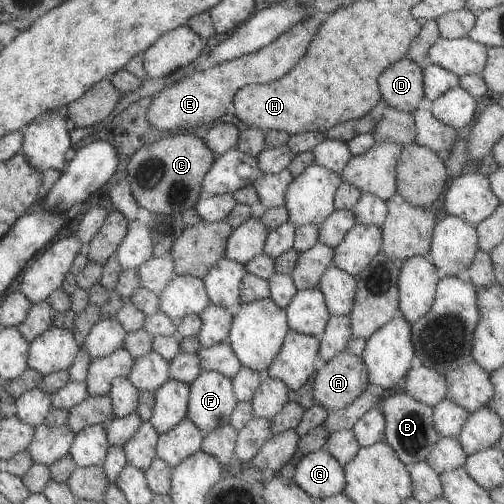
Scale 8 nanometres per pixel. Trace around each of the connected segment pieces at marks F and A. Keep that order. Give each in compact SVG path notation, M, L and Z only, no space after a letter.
M202 370L188 385L185 418L203 434L227 425L236 403L231 379L215 371Z
M343 350L312 374L310 384L314 402L327 412L333 412L365 391L368 384L366 368L359 356Z

